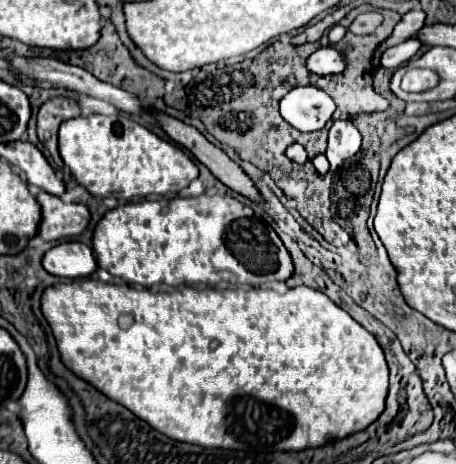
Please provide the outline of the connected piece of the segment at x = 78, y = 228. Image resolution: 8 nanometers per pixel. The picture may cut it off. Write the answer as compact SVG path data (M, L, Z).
M41 192L37 196L43 212L39 226L39 238L43 240L63 240L85 232L91 220L91 212L83 204L65 204L61 198Z

